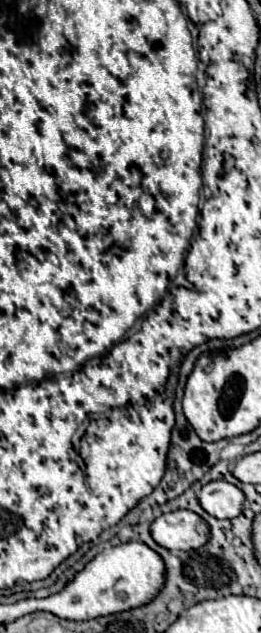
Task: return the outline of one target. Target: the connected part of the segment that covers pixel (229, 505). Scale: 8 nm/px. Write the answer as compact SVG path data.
M213 480L205 484L199 492L201 508L215 518L235 518L241 512L243 492L223 480Z

